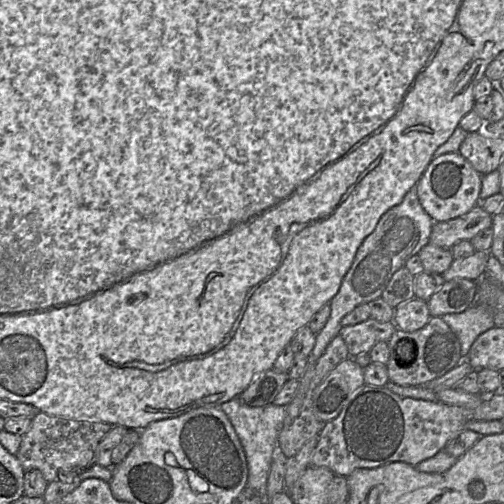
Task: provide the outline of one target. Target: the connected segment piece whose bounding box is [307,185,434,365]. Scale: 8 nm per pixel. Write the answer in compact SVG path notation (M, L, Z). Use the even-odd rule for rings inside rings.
M414 185L403 200L387 210L378 221L374 231L359 246L353 263L344 276L338 293L331 299L330 317L323 329L316 335L315 345L307 357L307 365L315 365L328 344L339 334L341 320L360 304L367 304L381 297L393 274L402 268L406 261L418 255L429 244L434 220L421 206L417 187Z

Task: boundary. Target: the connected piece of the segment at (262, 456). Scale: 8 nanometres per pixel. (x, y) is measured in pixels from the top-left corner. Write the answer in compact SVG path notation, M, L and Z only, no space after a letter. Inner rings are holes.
M238 397L222 403L219 408L227 415L244 449L248 465L247 487L257 490L266 499L266 486L272 459L278 451L278 435L283 427L286 408L273 403L262 407L251 407L242 403Z

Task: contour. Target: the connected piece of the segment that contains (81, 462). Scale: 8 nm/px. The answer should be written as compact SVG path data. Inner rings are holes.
M36 411L15 456L25 471L38 469L48 483L57 478L67 482L95 463L97 446L111 427L99 420L66 419Z

